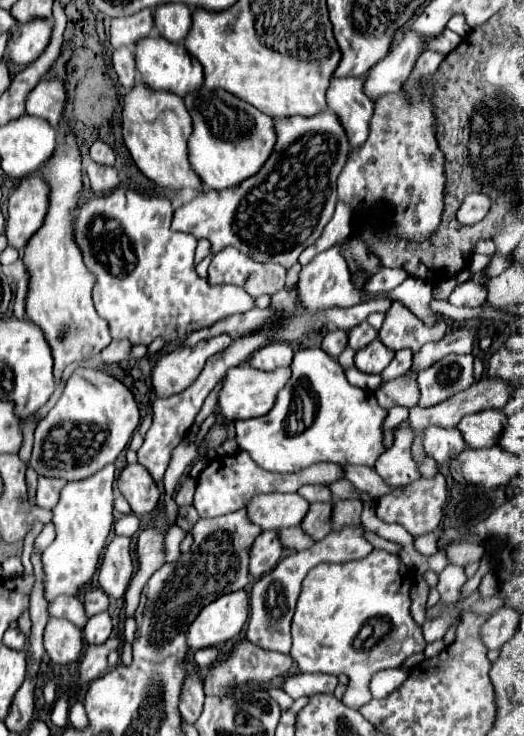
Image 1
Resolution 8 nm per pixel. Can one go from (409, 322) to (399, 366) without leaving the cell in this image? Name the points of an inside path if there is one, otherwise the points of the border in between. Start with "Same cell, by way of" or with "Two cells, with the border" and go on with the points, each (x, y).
Two cells, with the border (395, 352), (402, 349), (409, 349), (410, 351), (412, 351), (414, 355)

